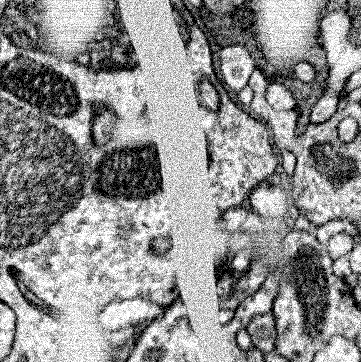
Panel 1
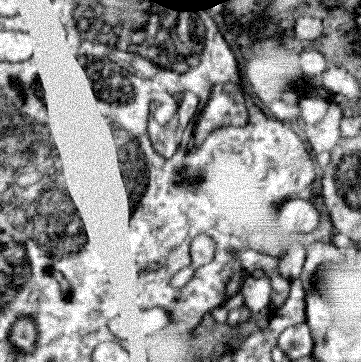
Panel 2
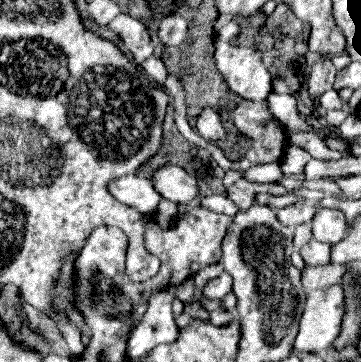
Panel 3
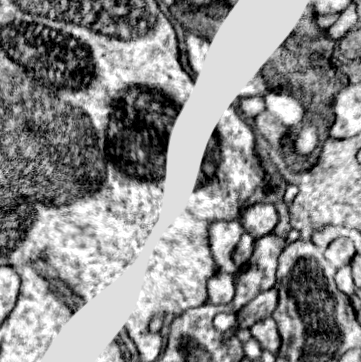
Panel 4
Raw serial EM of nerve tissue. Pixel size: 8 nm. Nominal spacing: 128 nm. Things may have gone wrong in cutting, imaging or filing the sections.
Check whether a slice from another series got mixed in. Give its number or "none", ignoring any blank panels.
none

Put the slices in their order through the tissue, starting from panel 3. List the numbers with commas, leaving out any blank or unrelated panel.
3, 4, 1, 2

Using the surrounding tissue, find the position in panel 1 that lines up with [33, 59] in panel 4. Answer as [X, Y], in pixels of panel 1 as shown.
[25, 92]

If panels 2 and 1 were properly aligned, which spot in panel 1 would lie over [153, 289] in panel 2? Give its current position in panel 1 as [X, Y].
[101, 290]

